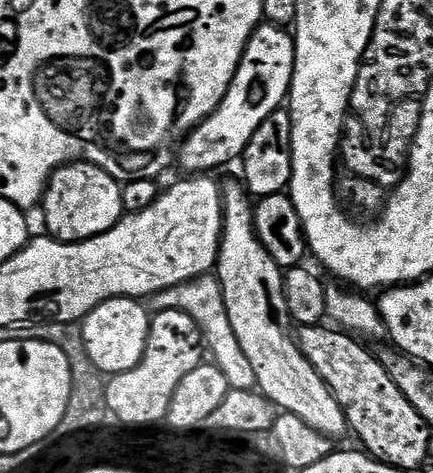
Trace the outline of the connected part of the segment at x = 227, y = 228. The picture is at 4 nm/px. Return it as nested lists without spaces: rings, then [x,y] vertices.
[[[240,181],[222,185],[222,204],[221,245],[215,275],[221,283],[227,318],[231,318],[231,330],[235,330],[235,338],[239,338],[243,354],[247,354],[255,369],[257,388],[281,412],[290,412],[303,418],[307,426],[319,430],[325,436],[338,438],[348,433],[349,423],[339,402],[297,345],[287,310],[285,272],[277,265],[275,258],[267,254],[263,242],[257,237],[257,227],[253,221],[254,207]]]

